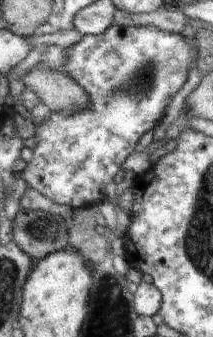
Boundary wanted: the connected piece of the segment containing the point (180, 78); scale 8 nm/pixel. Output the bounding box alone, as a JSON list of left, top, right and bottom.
[19,23,197,209]

